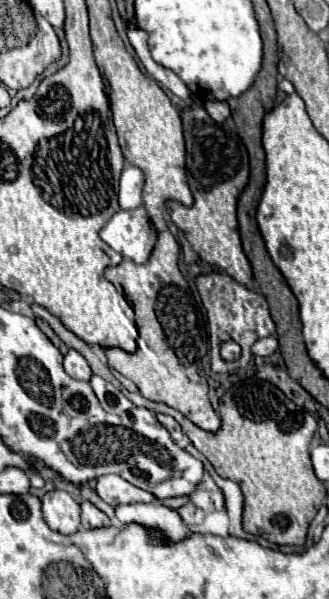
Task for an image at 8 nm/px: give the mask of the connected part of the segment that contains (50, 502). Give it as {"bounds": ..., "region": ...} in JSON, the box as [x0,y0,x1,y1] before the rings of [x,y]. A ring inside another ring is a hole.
{"bounds":[42,489,80,535],"region":[[[52,489],[42,497],[42,513],[50,529],[70,535],[80,527],[80,505],[68,491]]]}

